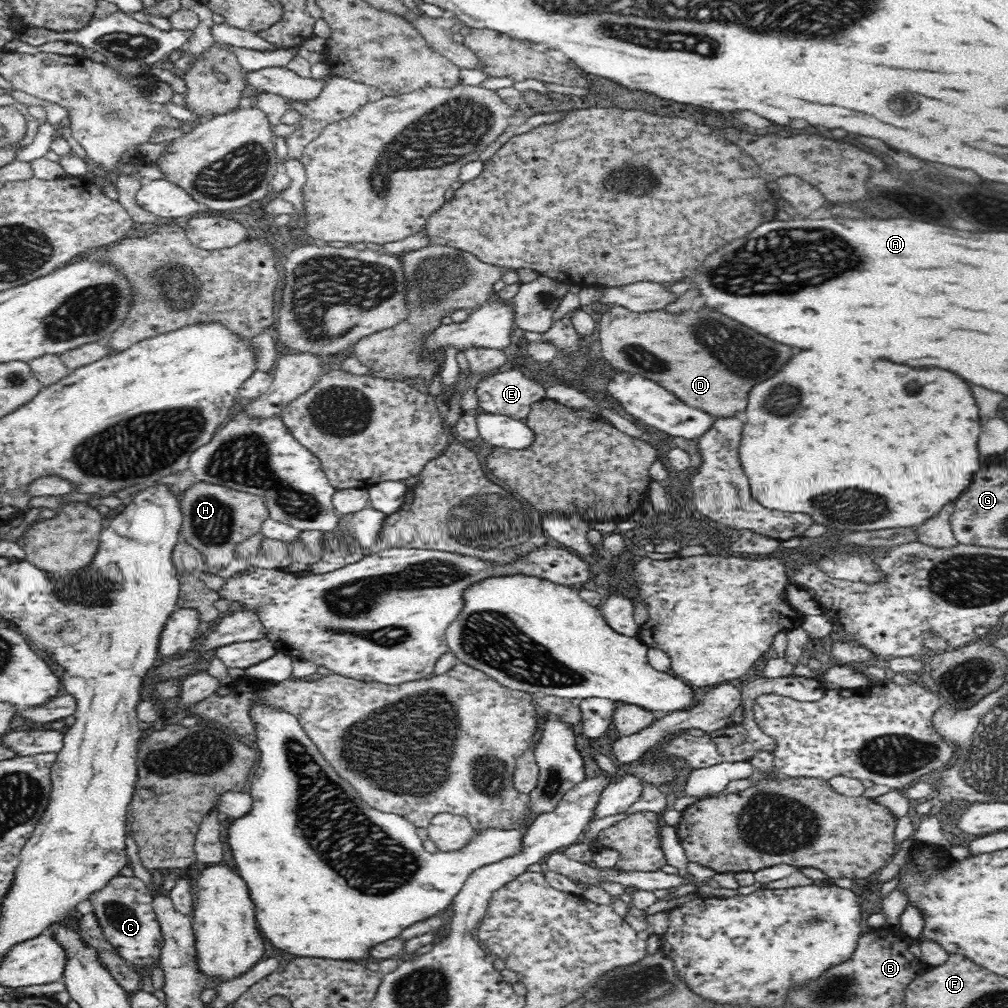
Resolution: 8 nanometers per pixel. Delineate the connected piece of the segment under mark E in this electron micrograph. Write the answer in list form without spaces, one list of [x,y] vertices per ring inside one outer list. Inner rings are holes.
[[[517,369],[485,374],[475,384],[474,392],[482,413],[508,415],[518,420],[526,420],[531,407],[547,398],[540,381],[530,380]]]

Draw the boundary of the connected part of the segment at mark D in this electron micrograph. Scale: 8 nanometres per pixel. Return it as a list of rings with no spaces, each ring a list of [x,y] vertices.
[[[611,306],[600,316],[596,329],[600,337],[601,354],[612,370],[652,380],[684,404],[696,406],[717,418],[730,418],[734,412],[744,410],[748,390],[756,382],[764,382],[764,378],[768,380],[772,374],[776,374],[776,370],[792,356],[790,346],[778,344],[710,306],[697,312],[689,309],[678,314],[662,310],[634,312],[624,306]]]

